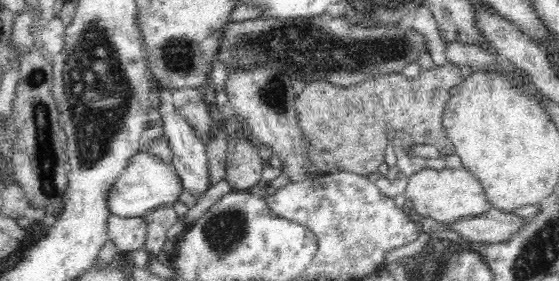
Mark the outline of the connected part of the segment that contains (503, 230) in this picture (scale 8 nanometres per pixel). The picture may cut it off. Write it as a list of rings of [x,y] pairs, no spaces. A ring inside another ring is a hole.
[[[491,207],[482,215],[462,217],[448,224],[452,231],[470,242],[494,244],[508,241],[508,237],[512,237],[512,233],[516,233],[516,229],[520,229],[522,223],[524,218],[517,214],[508,215]]]

